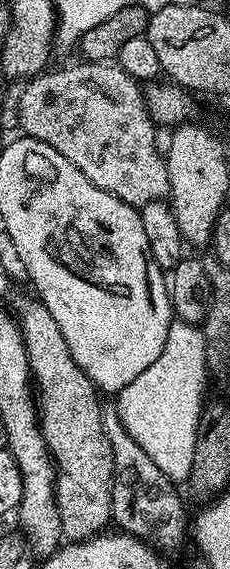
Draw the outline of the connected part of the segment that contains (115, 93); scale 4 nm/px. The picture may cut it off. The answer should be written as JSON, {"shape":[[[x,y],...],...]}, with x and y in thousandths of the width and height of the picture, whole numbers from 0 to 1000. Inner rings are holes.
{"shape":[[[335,107],[322,118],[230,123],[200,123],[104,148],[109,162],[74,181],[74,209],[109,228],[96,232],[122,243],[222,255],[239,269],[274,269],[274,276],[291,276],[291,283],[378,311],[378,318],[517,346],[517,353],[552,360],[609,367],[678,350],[713,351],[735,339],[726,290],[717,274],[674,262],[683,223],[648,204],[617,148],[487,109]]]}

